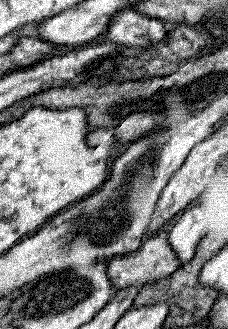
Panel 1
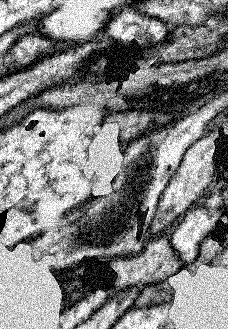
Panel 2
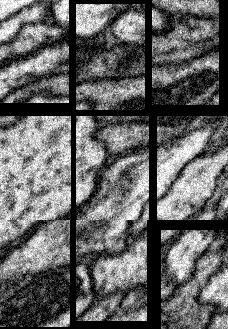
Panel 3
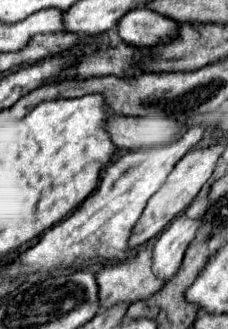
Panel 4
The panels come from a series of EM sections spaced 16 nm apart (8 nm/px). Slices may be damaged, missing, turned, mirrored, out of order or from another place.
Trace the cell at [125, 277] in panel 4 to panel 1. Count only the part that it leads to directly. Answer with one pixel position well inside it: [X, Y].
[155, 260]

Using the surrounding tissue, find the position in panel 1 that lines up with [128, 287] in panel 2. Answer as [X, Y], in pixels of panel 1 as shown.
[127, 287]

